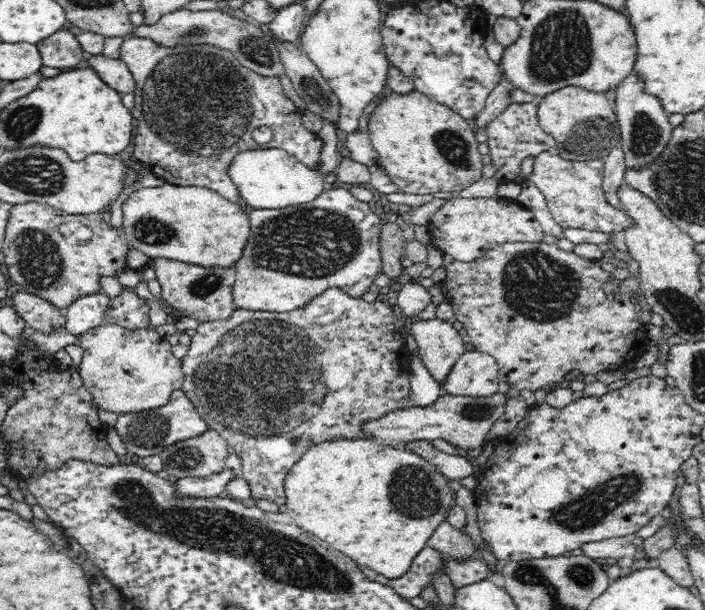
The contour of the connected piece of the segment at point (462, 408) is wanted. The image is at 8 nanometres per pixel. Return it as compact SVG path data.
M514 391L507 394L496 392L490 397L482 396L453 396L442 394L436 402L428 406L413 406L388 414L380 421L369 421L364 425L364 431L377 442L390 447L403 447L412 440L444 442L448 446L458 447L465 451L480 449L485 443L486 436L492 432L497 421L506 413L506 408L514 396Z

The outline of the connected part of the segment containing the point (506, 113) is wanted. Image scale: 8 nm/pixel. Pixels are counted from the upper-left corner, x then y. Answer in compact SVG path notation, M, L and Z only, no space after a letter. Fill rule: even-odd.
M537 102L510 103L488 124L485 132L488 136L487 145L491 164L494 166L496 183L521 184L520 166L526 158L535 159L540 152L555 152L558 143L542 130L537 117Z

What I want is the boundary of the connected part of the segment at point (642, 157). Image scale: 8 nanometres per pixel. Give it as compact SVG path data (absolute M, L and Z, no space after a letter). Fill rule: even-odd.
M634 69L616 88L613 109L621 132L620 147L625 156L627 170L642 170L656 162L656 158L666 150L672 138L674 126L662 106L658 96L646 92L646 81Z

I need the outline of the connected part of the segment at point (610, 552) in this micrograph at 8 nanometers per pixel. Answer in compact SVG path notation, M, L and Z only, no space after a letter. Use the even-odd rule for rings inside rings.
M623 536L580 545L576 553L592 560L615 558L624 571L639 558L640 550L632 544L632 537Z

